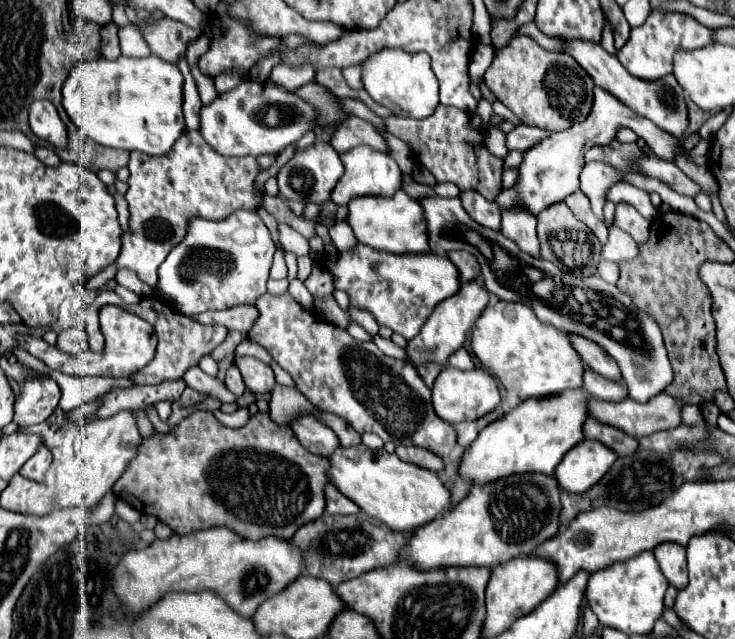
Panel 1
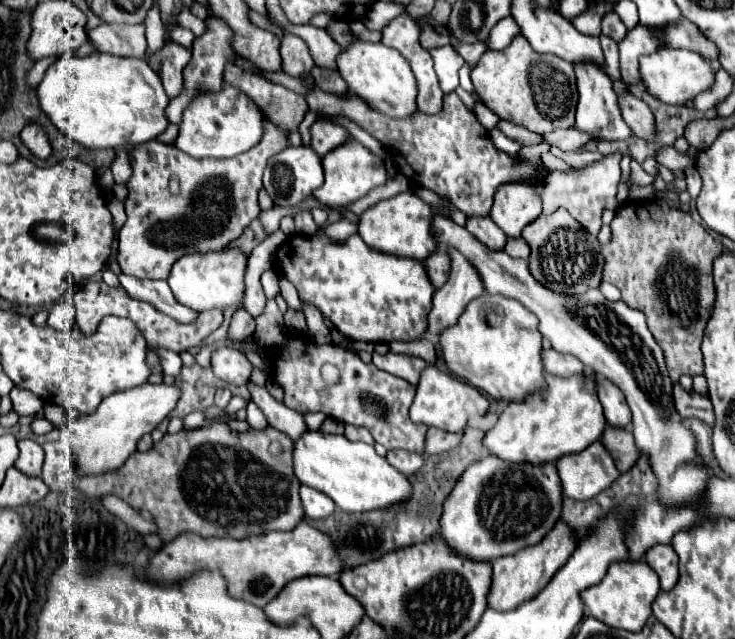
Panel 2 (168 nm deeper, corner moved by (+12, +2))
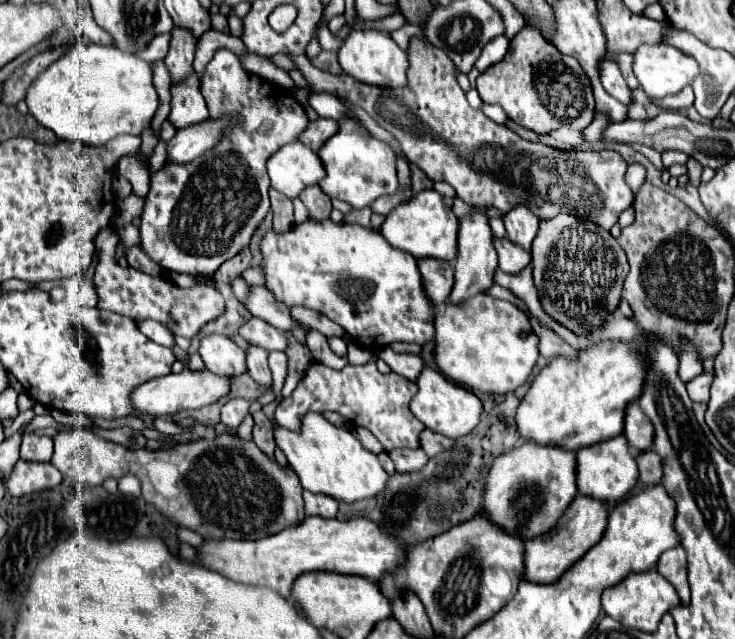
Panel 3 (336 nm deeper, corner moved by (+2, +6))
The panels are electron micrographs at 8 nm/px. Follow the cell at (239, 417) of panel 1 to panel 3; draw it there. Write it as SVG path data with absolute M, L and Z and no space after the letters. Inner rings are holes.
M256 412L252 414L254 418L254 428L252 428L252 438L254 442L262 448L262 452L274 456L274 438L272 438L272 422L262 414L262 412Z

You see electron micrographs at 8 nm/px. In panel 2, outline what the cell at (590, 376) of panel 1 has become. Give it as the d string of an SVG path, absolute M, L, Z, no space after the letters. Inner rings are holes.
M542 350L542 362L544 362L544 372L550 372L554 376L574 376L574 374L584 374L584 366L578 358L570 354L560 354L556 350Z

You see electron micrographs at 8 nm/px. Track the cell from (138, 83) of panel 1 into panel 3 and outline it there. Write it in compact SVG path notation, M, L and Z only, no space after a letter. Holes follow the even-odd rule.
M82 44L70 48L66 56L50 64L26 92L30 114L60 140L104 146L118 134L140 136L150 128L158 112L160 98L152 84L150 64L136 54L114 46Z

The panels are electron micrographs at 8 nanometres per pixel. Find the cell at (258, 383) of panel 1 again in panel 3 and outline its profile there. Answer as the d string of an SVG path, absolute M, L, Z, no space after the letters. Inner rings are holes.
M212 334L200 342L200 356L206 368L218 376L236 378L246 374L246 352L234 344L232 338Z

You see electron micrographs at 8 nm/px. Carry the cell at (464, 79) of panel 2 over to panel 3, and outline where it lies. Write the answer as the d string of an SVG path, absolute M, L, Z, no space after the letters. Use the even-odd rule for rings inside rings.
M504 34L498 36L498 38L494 38L494 40L490 40L490 42L484 46L484 50L482 50L482 54L480 54L480 58L476 60L474 66L476 66L480 72L484 72L488 66L500 62L500 60L506 56L508 46L510 46L510 38L504 36Z

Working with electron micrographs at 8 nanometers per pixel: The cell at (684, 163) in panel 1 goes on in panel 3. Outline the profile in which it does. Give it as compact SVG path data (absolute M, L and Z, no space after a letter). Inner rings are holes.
M606 58L606 62L602 62L602 84L608 90L608 94L614 96L616 100L620 100L622 104L630 106L634 102L632 90L624 82L624 78L622 78L622 74L620 74L614 58Z

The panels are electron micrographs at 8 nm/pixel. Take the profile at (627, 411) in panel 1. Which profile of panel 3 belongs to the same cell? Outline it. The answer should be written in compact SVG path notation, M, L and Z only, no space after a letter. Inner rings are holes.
M702 372L700 376L696 376L694 380L690 380L686 384L686 390L690 394L690 398L694 402L700 402L700 404L708 404L710 402L710 386L712 386L712 374L706 374Z

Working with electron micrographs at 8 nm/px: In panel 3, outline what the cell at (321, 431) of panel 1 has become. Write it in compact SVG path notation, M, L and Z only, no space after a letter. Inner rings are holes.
M250 346L248 350L248 374L264 388L272 388L272 372L268 366L268 352L258 348L258 346Z

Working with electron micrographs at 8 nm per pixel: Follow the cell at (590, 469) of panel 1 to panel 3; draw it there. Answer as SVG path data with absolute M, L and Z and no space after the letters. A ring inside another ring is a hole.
M622 434L576 452L576 486L580 494L604 502L620 500L636 482L638 482L638 468L634 462L634 454L630 452L628 442Z

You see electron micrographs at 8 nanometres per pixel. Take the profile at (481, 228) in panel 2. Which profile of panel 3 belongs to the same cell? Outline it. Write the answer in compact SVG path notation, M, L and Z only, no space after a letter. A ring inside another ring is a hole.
M494 236L492 242L494 242L494 248L498 252L498 266L500 266L500 270L514 274L514 272L520 272L530 262L530 254L524 252L512 240Z

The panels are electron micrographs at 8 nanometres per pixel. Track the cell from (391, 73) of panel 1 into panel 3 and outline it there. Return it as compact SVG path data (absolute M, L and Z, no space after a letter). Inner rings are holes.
M352 30L346 38L344 46L338 50L338 62L346 74L358 78L360 82L372 86L386 86L386 88L402 88L406 86L406 70L408 70L408 54L402 50L388 34L376 30Z

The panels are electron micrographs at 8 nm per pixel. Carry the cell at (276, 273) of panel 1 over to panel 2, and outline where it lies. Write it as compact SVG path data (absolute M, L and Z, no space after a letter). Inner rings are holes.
M269 269L261 275L261 284L267 299L274 299L280 292L278 275L274 269Z

